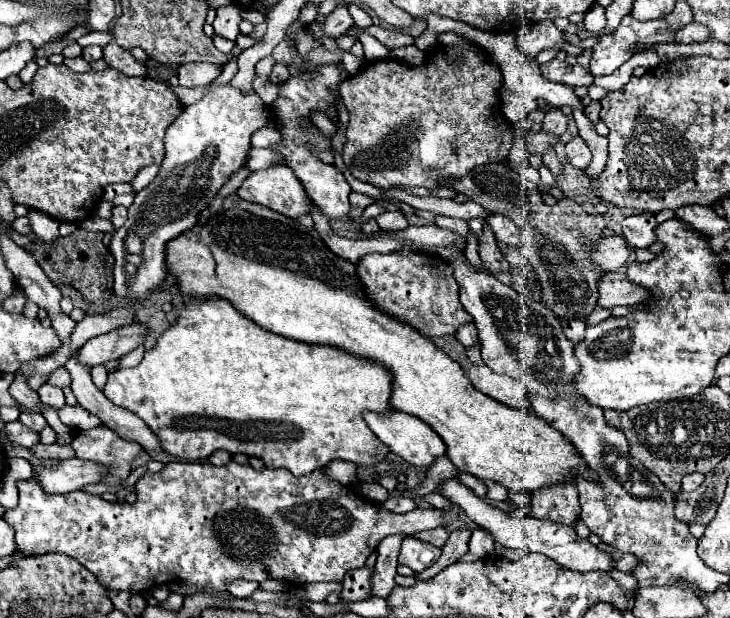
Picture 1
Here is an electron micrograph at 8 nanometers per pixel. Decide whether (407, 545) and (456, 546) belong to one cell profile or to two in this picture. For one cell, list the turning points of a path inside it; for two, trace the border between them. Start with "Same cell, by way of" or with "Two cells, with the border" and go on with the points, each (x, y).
Two cells, with the border (416, 575), (422, 572), (422, 570), (430, 568), (432, 564), (435, 564), (438, 561), (438, 558), (440, 558), (440, 556), (442, 555), (441, 549)

